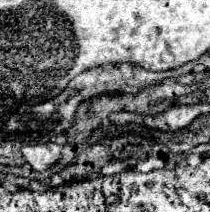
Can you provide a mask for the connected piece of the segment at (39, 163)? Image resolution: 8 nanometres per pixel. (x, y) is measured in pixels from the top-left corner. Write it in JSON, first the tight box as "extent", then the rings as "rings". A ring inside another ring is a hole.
{"extent":[21,143,61,171],"rings":[[[35,143],[35,145],[23,145],[21,155],[35,171],[45,171],[49,165],[53,165],[61,155],[61,145],[55,143]]]}

